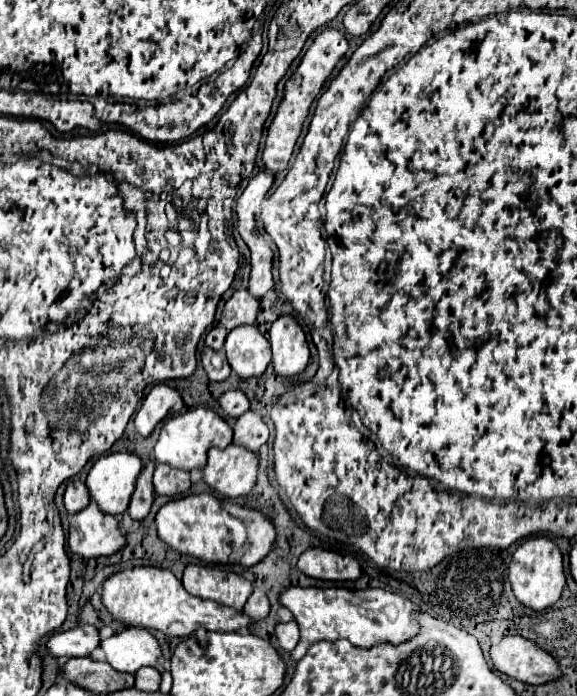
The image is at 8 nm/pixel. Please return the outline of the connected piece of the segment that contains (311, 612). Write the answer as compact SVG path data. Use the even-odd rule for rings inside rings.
M288 588L280 594L280 604L286 606L300 628L300 642L290 652L292 660L300 660L306 650L318 640L340 640L346 638L358 648L370 650L378 644L402 644L420 634L420 624L412 616L420 612L420 606L402 598L400 594L366 588L366 590L348 590L348 588Z

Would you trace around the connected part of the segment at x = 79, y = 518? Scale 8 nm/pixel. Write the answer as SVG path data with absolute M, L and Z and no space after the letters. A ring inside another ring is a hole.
M92 500L70 518L68 546L84 560L116 554L126 546L126 536L120 532L120 518L98 510L98 504Z

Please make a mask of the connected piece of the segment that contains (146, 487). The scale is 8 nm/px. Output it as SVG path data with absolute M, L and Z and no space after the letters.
M146 464L144 470L140 472L140 476L138 476L136 490L134 490L130 506L128 506L128 514L130 514L132 520L144 520L148 516L150 508L152 508L152 502L154 502L152 472L154 472L154 466Z

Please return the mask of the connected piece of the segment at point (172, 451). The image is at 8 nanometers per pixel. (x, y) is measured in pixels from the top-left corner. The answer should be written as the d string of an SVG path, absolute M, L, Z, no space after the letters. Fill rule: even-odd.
M198 406L192 410L180 412L164 422L154 452L162 464L190 472L194 468L202 470L202 466L206 464L206 454L210 448L214 448L214 446L226 448L230 442L232 442L232 428L228 426L228 422L218 412Z

